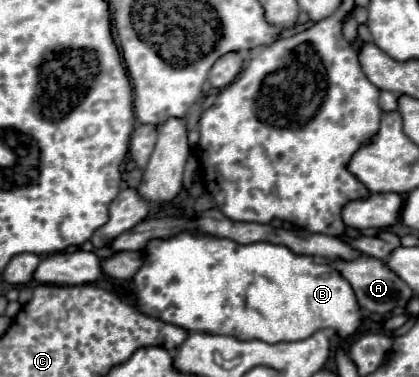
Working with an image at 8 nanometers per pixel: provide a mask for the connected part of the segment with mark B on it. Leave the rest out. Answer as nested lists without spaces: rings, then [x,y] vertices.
[[[184,231],[170,239],[154,239],[144,249],[144,255],[144,265],[132,281],[136,307],[150,317],[164,319],[188,331],[232,335],[242,341],[264,339],[266,343],[278,343],[300,341],[320,329],[334,329],[340,339],[348,339],[364,319],[352,285],[332,263],[318,263],[314,257],[296,255],[284,245],[264,241],[240,245],[230,239]]]

